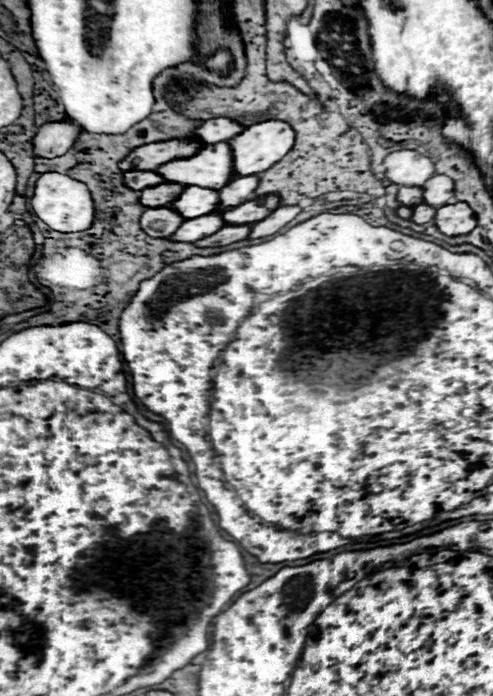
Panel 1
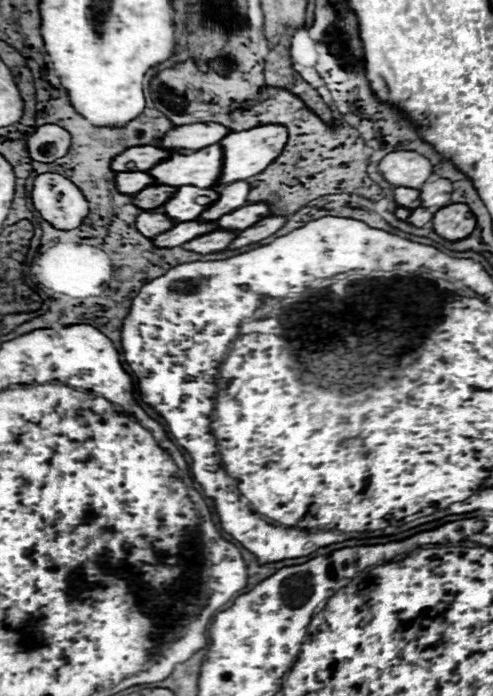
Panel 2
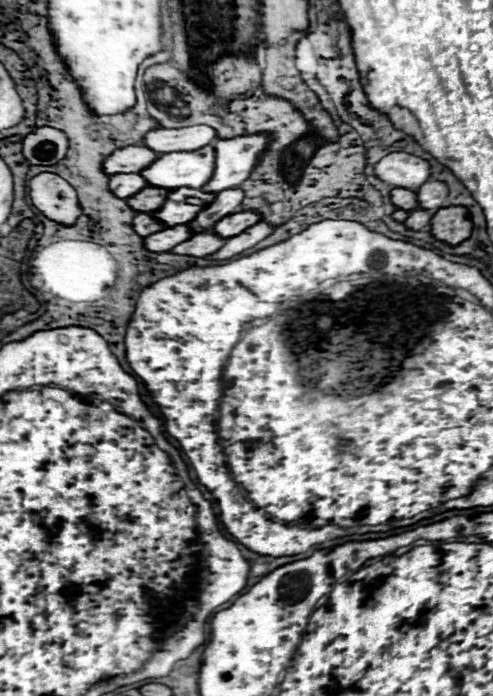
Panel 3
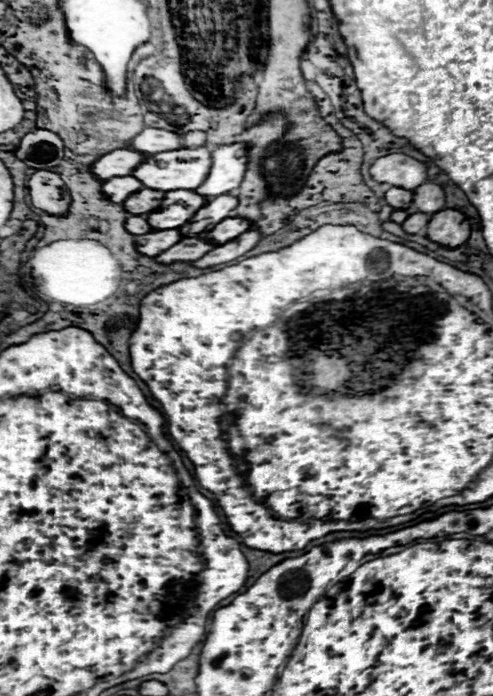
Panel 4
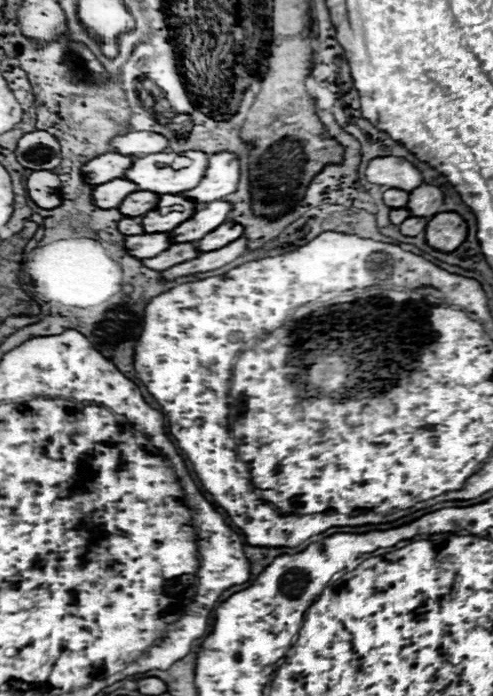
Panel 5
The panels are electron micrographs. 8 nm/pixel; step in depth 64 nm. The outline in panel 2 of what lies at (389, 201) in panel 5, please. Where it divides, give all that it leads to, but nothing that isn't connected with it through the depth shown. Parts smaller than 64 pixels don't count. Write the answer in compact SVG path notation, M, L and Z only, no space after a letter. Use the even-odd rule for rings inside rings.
M396 188L394 190L394 200L396 200L398 206L410 208L410 210L414 210L422 204L420 190L416 190L416 188Z

